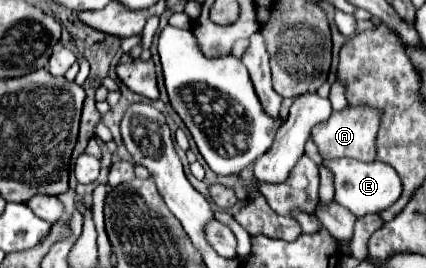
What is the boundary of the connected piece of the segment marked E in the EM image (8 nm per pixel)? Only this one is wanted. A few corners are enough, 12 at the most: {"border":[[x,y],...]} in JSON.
{"border":[[328,160],[334,200],[354,216],[382,212],[402,194],[384,162]]}

